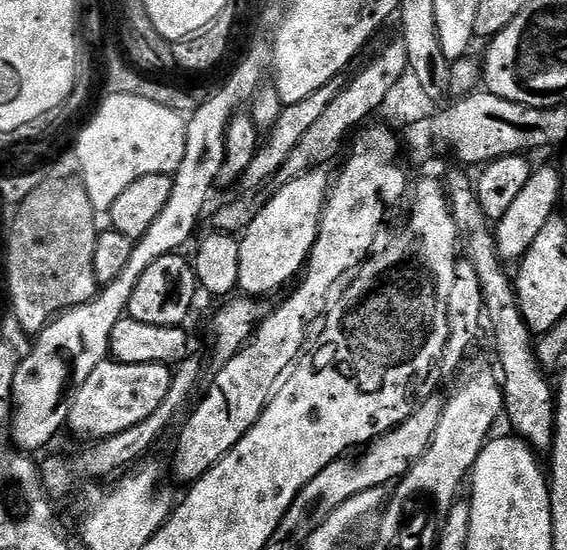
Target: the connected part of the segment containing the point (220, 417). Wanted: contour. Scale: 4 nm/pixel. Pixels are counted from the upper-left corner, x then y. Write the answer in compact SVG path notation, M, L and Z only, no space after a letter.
M371 129L364 135L359 149L360 153L353 154L344 163L339 182L330 186L327 205L319 218L319 238L307 258L306 272L301 277L303 282L280 309L276 308L271 316L264 319L239 353L218 366L215 382L208 387L207 394L184 423L179 442L175 445L177 480L186 483L200 481L251 430L253 423L257 423L271 401L271 394L284 380L288 370L298 362L308 344L307 321L320 320L321 314L328 308L327 296L334 291L335 284L350 269L351 272L358 270L371 256L387 205L408 196L407 173L395 162L395 156L401 153L401 141L396 134L394 137L387 129Z

